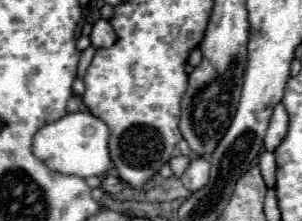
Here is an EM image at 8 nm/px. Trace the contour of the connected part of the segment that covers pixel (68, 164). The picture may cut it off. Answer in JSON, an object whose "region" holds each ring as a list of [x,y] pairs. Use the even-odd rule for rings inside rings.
{"region":[[[75,112],[75,114],[63,116],[57,122],[45,124],[33,138],[33,152],[55,172],[75,174],[81,178],[105,176],[107,168],[111,166],[107,140],[109,140],[107,124],[91,116],[89,112]]]}

